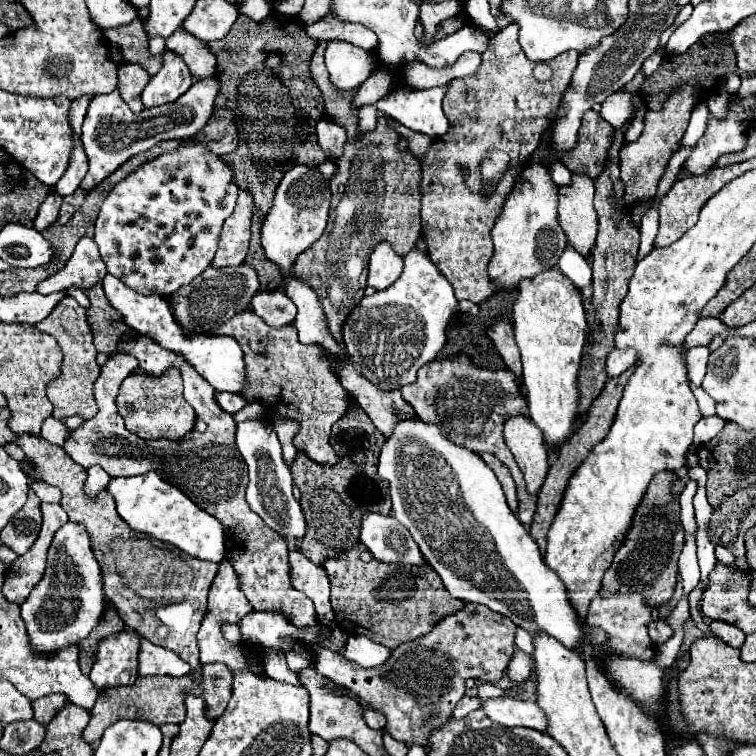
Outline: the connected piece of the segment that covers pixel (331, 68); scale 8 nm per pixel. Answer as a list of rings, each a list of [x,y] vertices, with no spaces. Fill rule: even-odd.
[[[334,40],[326,46],[326,68],[330,74],[330,82],[338,90],[348,92],[358,88],[372,74],[374,60],[368,50]]]

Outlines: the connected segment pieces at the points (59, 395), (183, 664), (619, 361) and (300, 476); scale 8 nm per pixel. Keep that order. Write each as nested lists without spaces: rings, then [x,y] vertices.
[[[68,296],[54,308],[54,312],[46,320],[36,324],[36,328],[40,332],[54,336],[64,354],[62,374],[54,382],[48,384],[48,400],[54,406],[54,418],[58,420],[68,418],[68,416],[80,416],[84,420],[92,418],[98,412],[98,404],[94,400],[92,388],[100,374],[100,366],[96,364],[96,348],[92,344],[90,324],[86,322],[86,310],[80,308],[78,302]]]
[[[142,640],[140,646],[140,658],[138,658],[138,674],[140,676],[167,675],[182,677],[190,672],[190,664],[172,650],[166,650],[162,646],[154,646],[148,640]]]
[[[612,350],[612,354],[608,354],[606,358],[606,374],[608,378],[620,376],[624,370],[628,370],[630,366],[636,363],[638,354],[634,354],[634,350]]]
[[[356,404],[348,410],[344,418],[334,424],[330,442],[340,456],[340,462],[336,466],[320,466],[302,452],[298,452],[292,464],[292,478],[294,484],[300,488],[300,504],[308,522],[300,550],[314,564],[322,564],[324,558],[340,556],[358,542],[360,530],[356,528],[356,520],[360,524],[360,518],[366,510],[390,514],[392,508],[388,482],[384,482],[376,472],[384,434],[370,422],[370,418],[366,418],[366,414],[362,414]]]

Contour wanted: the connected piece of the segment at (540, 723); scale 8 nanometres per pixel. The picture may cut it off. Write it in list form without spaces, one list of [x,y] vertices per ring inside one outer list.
[[[502,696],[496,700],[484,700],[482,708],[490,720],[502,726],[526,726],[538,732],[548,730],[546,714],[542,714],[536,702],[524,702],[510,696]]]

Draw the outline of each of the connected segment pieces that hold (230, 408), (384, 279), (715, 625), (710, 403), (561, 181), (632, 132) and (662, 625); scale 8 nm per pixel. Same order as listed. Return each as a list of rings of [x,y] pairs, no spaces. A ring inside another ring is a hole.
[[[216,392],[216,402],[228,414],[236,414],[238,410],[242,410],[246,406],[246,400],[242,396],[230,394],[230,392]]]
[[[380,242],[370,254],[368,286],[374,286],[376,290],[386,290],[402,274],[402,266],[404,258],[398,256],[388,242]]]
[[[712,620],[710,624],[708,624],[708,628],[710,628],[710,632],[712,632],[712,636],[714,638],[718,638],[718,640],[722,640],[722,642],[726,642],[728,646],[732,646],[732,648],[740,648],[742,646],[742,642],[744,642],[744,632],[740,630],[740,628],[736,628],[736,626],[732,626],[732,624],[726,624],[726,622],[718,622],[718,620]]]
[[[690,384],[690,388],[697,399],[699,410],[704,417],[716,414],[716,406],[714,400],[703,390],[701,386],[696,387]]]
[[[550,160],[550,174],[552,174],[552,180],[556,180],[558,186],[568,186],[572,182],[570,170],[564,164],[560,164],[560,162]]]
[[[640,104],[640,108],[638,108],[638,112],[636,112],[636,118],[634,118],[632,124],[626,128],[626,140],[628,140],[628,142],[634,142],[634,140],[640,136],[642,126],[644,126],[644,114],[646,114],[646,106]]]
[[[661,619],[649,623],[648,633],[652,643],[656,646],[662,645],[673,635],[672,629]]]

